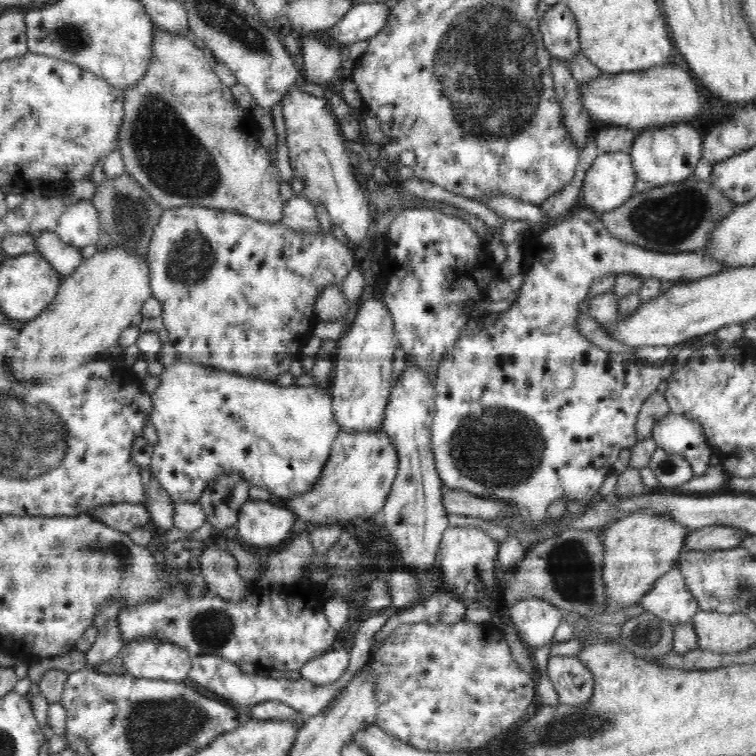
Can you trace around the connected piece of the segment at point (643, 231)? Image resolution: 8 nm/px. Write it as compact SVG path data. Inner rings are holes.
M690 176L683 182L638 192L617 209L600 213L599 219L612 236L625 243L658 253L689 253L705 250L718 222L736 206L714 187L714 182L696 182Z

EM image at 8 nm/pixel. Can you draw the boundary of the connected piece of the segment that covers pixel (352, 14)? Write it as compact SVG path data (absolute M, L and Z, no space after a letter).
M386 1L359 2L326 33L334 43L348 50L354 42L368 40L386 28L386 18L391 10Z

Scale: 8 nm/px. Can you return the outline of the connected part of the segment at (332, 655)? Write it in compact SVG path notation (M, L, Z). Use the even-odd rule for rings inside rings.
M346 647L330 648L301 669L301 679L310 680L317 685L334 683L348 669L350 655Z

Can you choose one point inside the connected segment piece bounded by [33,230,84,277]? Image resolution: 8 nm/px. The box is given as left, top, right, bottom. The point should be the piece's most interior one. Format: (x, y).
(64, 258)

